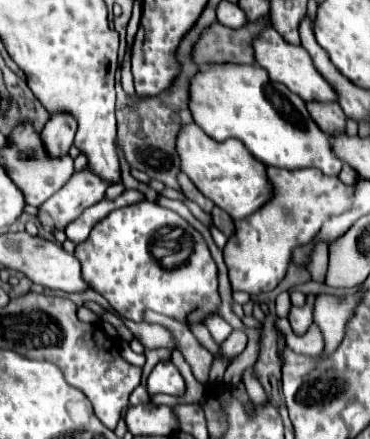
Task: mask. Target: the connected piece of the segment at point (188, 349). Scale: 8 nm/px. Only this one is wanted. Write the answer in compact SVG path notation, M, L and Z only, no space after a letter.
M173 327L177 331L177 339L181 339L179 351L183 353L185 361L191 365L191 371L199 383L209 381L209 371L213 363L213 355L193 337L191 331L185 331L185 327Z

